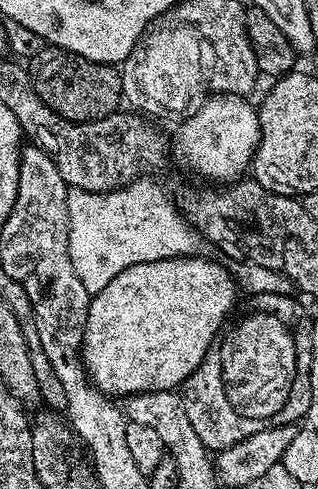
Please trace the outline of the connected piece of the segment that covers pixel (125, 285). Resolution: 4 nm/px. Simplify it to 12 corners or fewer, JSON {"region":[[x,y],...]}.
{"region":[[203,257],[92,297],[81,357],[115,400],[182,387],[235,306]]}

